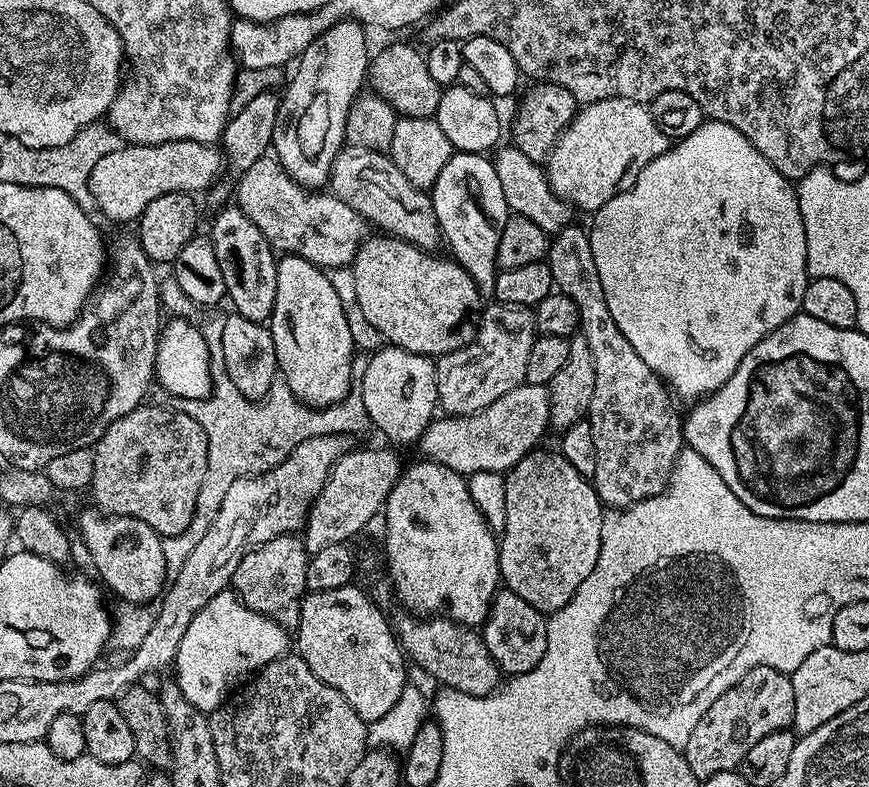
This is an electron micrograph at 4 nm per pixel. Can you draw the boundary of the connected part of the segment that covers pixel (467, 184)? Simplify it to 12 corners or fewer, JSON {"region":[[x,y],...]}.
{"region":[[453,151],[430,195],[481,297],[510,215],[495,163]]}

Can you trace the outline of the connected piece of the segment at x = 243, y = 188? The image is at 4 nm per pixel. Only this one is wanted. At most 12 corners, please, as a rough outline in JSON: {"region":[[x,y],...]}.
{"region":[[275,155],[238,176],[235,203],[277,253],[347,269],[369,225],[303,188]]}

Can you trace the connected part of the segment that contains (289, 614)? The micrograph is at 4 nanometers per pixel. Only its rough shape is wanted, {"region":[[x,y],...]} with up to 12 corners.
{"region":[[299,535],[270,538],[230,585],[247,608],[295,630],[308,592]]}

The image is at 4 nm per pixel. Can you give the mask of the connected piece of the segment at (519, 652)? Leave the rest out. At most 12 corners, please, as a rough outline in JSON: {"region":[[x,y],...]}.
{"region":[[500,590],[483,622],[490,658],[514,677],[548,645],[545,613]]}

